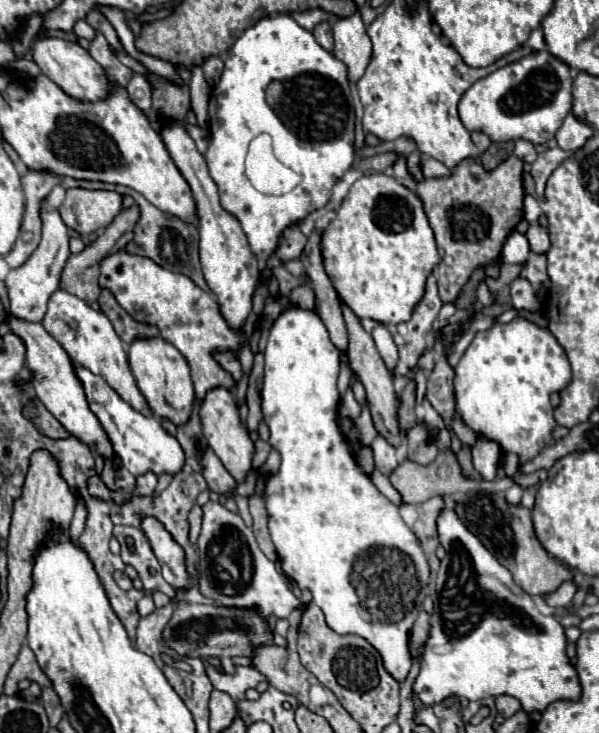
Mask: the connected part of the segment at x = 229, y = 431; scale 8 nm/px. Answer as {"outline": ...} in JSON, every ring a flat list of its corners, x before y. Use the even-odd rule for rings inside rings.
{"outline":[[222,387,212,389,200,407,200,417,202,417,202,427,204,427,204,437,206,437,208,447,220,457,220,461,228,469,228,473,238,483,242,483,246,479,246,475,252,471,252,457,254,457,256,449,254,449,254,443,250,439,246,425,240,421,240,413,238,413,234,395]]}

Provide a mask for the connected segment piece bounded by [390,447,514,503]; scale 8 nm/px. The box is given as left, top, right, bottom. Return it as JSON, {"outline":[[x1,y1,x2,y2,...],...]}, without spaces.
{"outline":[[448,447,448,449,444,449,444,451,440,451,438,453,438,457,430,463,430,465,418,465,418,463,414,463,414,461,402,461,400,465,398,465,398,469,390,475,390,483,400,491,400,495,402,495,402,499,404,499,404,503,424,503,424,501,428,501,428,499,432,499,432,497,450,497,450,495,454,495,454,493,458,493,458,491,470,491,470,489,476,489,476,487,480,487,480,489,486,489,486,491,506,491,508,487,512,487,512,479,510,477,496,477,494,481,486,481,486,479,468,479,468,477,464,477,462,475,462,467,460,467,460,463,458,463,458,459,456,459,456,455,452,453,452,449]]}

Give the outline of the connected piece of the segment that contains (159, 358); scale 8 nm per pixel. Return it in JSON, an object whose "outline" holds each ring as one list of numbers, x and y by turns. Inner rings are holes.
{"outline":[[152,337,152,339,136,339,130,345,128,363,136,377,138,389,146,397,150,409,158,417,168,419,174,425,188,423,192,409,194,409,196,393,194,393,194,383,192,383,192,375,190,375,186,357,176,347,172,347,168,341,164,341,162,337]]}

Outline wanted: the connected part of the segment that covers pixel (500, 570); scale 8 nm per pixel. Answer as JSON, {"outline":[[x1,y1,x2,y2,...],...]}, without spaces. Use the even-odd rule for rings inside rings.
{"outline":[[444,509,442,515,438,517,438,535,440,535,440,543,442,547,446,549,446,557,442,559,442,565,440,565,440,571,438,571,438,577,436,577,436,593,438,593,438,599,434,603,434,611,432,611,432,619,430,619,430,637,428,637,428,643,424,645,424,659,420,663,420,675,416,677,416,683,414,683,414,693,418,699,424,699,424,705,434,705,438,701,444,701,446,697,450,695,458,695,458,697,466,697,468,701,480,701,480,699,486,699,486,697,498,697,498,695,512,695,520,701,522,709,526,713,534,713,534,711,544,711,550,703,558,701,558,699,568,699,568,701,578,701,580,699,580,693,582,693,582,687,580,687,580,681,578,681,578,673,574,669,574,665,570,663,570,657,566,655,566,635,564,635,564,627,560,625,560,621,554,617,554,615,542,615,532,597,514,583,510,571,500,565,496,561,496,557,466,529,466,525,462,525,462,521,458,519,458,515,454,513,454,509]]}

